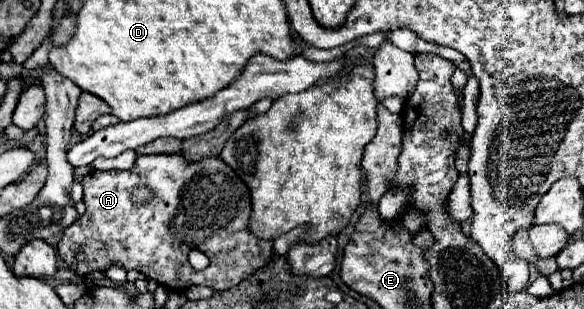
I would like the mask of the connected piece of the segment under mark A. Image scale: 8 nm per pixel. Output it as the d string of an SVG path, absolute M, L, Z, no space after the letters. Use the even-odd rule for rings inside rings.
M161 154L161 156L139 156L131 170L119 172L91 172L83 178L83 202L87 206L85 214L71 224L63 238L57 244L59 256L71 266L77 256L77 264L73 272L77 276L87 276L93 270L107 270L109 264L119 262L127 270L137 268L147 278L155 282L185 290L193 284L209 286L213 290L227 290L237 286L245 274L253 274L257 268L265 266L265 262L273 254L273 240L257 238L249 230L251 220L251 194L247 184L221 160L221 158L203 158L199 162L187 162L181 154ZM139 186L147 186L151 198L147 202L133 202L133 190ZM191 248L197 248L209 256L209 266L201 272L193 270L187 262L187 254Z

